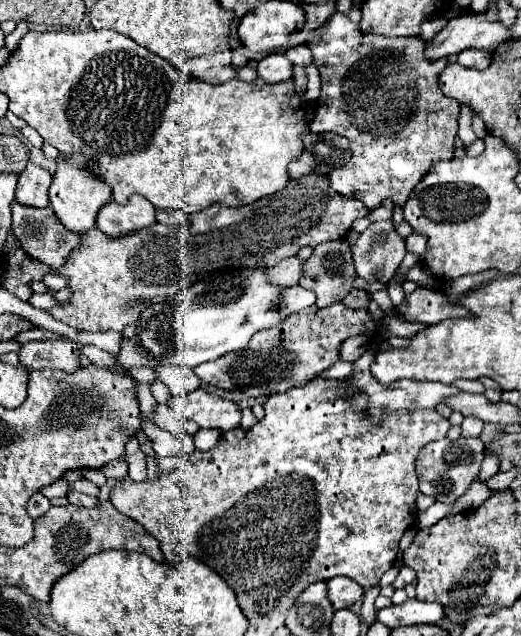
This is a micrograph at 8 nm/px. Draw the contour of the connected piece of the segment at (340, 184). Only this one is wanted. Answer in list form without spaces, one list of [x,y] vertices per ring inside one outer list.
[[[351,36],[345,40],[309,42],[315,66],[321,74],[321,96],[315,102],[315,120],[309,130],[333,132],[349,140],[351,160],[329,174],[331,188],[349,198],[363,200],[367,208],[379,208],[385,198],[403,206],[415,184],[427,174],[433,162],[451,160],[455,150],[459,102],[443,96],[439,74],[447,58],[429,62],[425,58],[425,40],[421,38],[385,38],[385,36]]]

